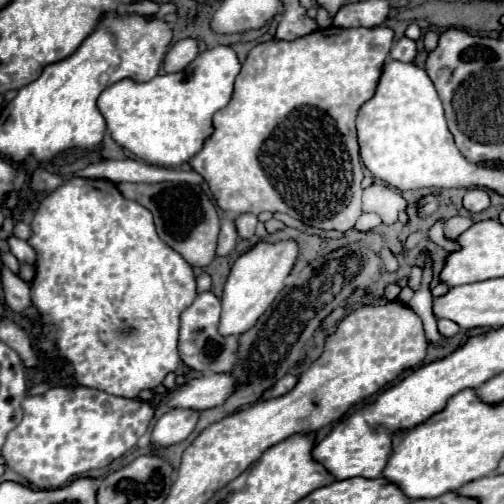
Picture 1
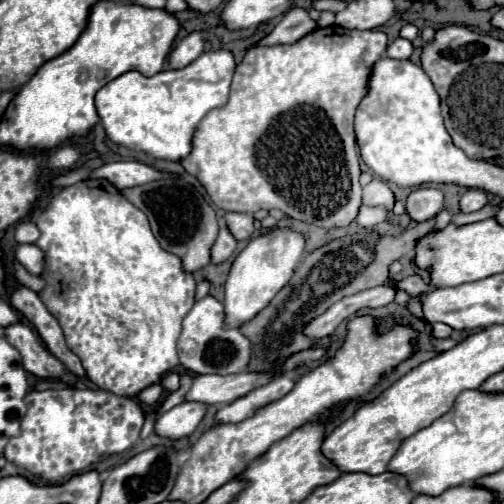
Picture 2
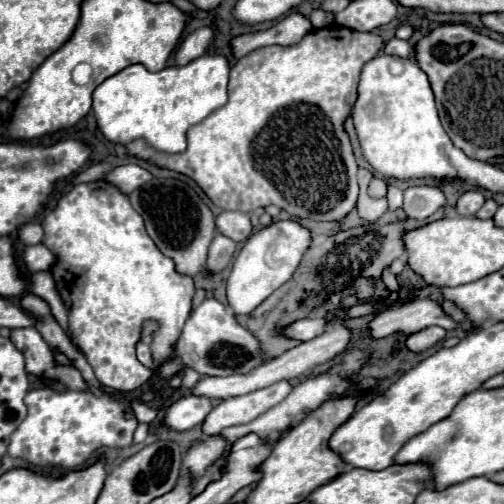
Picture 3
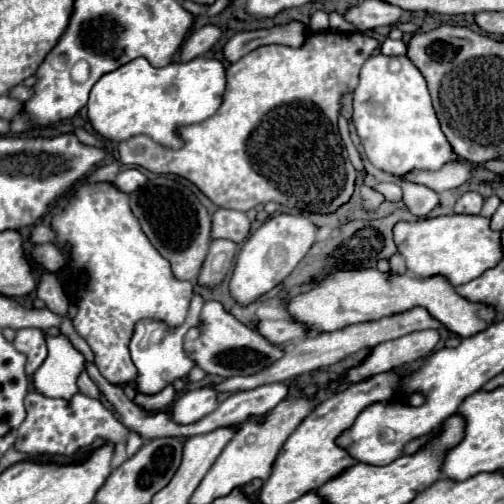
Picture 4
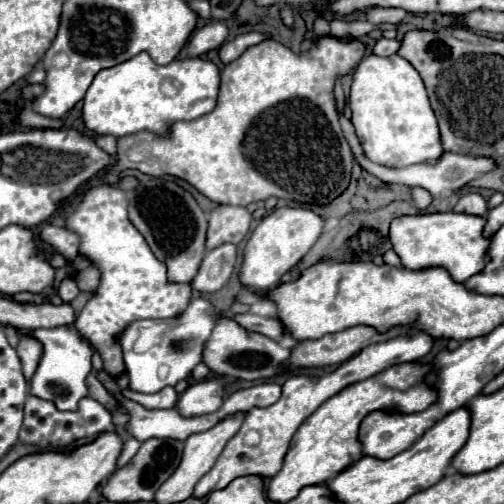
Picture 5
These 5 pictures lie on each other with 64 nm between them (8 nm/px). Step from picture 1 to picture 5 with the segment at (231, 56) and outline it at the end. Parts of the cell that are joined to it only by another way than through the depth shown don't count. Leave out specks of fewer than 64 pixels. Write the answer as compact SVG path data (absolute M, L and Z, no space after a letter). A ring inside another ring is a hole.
M140 52L94 76L84 96L82 122L94 134L112 134L116 138L140 130L164 134L172 122L194 120L210 112L216 106L218 86L220 72L210 60L184 58L160 66L148 56L148 52Z

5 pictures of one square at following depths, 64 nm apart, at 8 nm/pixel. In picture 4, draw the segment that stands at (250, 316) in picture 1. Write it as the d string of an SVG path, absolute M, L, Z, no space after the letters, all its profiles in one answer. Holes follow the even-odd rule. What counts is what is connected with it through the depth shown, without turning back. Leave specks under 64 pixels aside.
M276 214L268 218L242 246L234 274L230 278L230 292L236 302L250 304L258 296L272 290L276 284L280 284L294 268L296 264L306 256L306 252L316 242L318 226L306 216L306 214Z

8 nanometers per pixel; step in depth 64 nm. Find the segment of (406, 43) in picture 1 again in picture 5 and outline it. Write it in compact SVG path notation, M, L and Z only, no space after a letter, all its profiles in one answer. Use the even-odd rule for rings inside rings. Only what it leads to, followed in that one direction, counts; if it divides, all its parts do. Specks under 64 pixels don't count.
M380 38L380 40L376 40L376 44L372 46L372 54L376 54L376 56L392 56L392 54L396 54L398 46L400 46L398 40Z

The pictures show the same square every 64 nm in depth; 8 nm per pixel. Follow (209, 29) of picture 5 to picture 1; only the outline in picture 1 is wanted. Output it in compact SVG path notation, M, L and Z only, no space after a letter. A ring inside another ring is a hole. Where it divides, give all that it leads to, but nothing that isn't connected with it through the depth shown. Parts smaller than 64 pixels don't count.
M184 38L168 50L168 54L164 58L164 70L166 72L180 72L196 56L198 56L198 40L196 38Z

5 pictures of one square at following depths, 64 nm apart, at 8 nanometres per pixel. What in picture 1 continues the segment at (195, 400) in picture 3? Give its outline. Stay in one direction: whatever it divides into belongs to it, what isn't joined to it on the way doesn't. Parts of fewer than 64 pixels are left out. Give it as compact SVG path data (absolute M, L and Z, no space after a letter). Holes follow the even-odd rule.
M174 408L158 418L152 430L152 444L170 446L186 440L196 428L196 416L200 412L192 412L192 408Z

